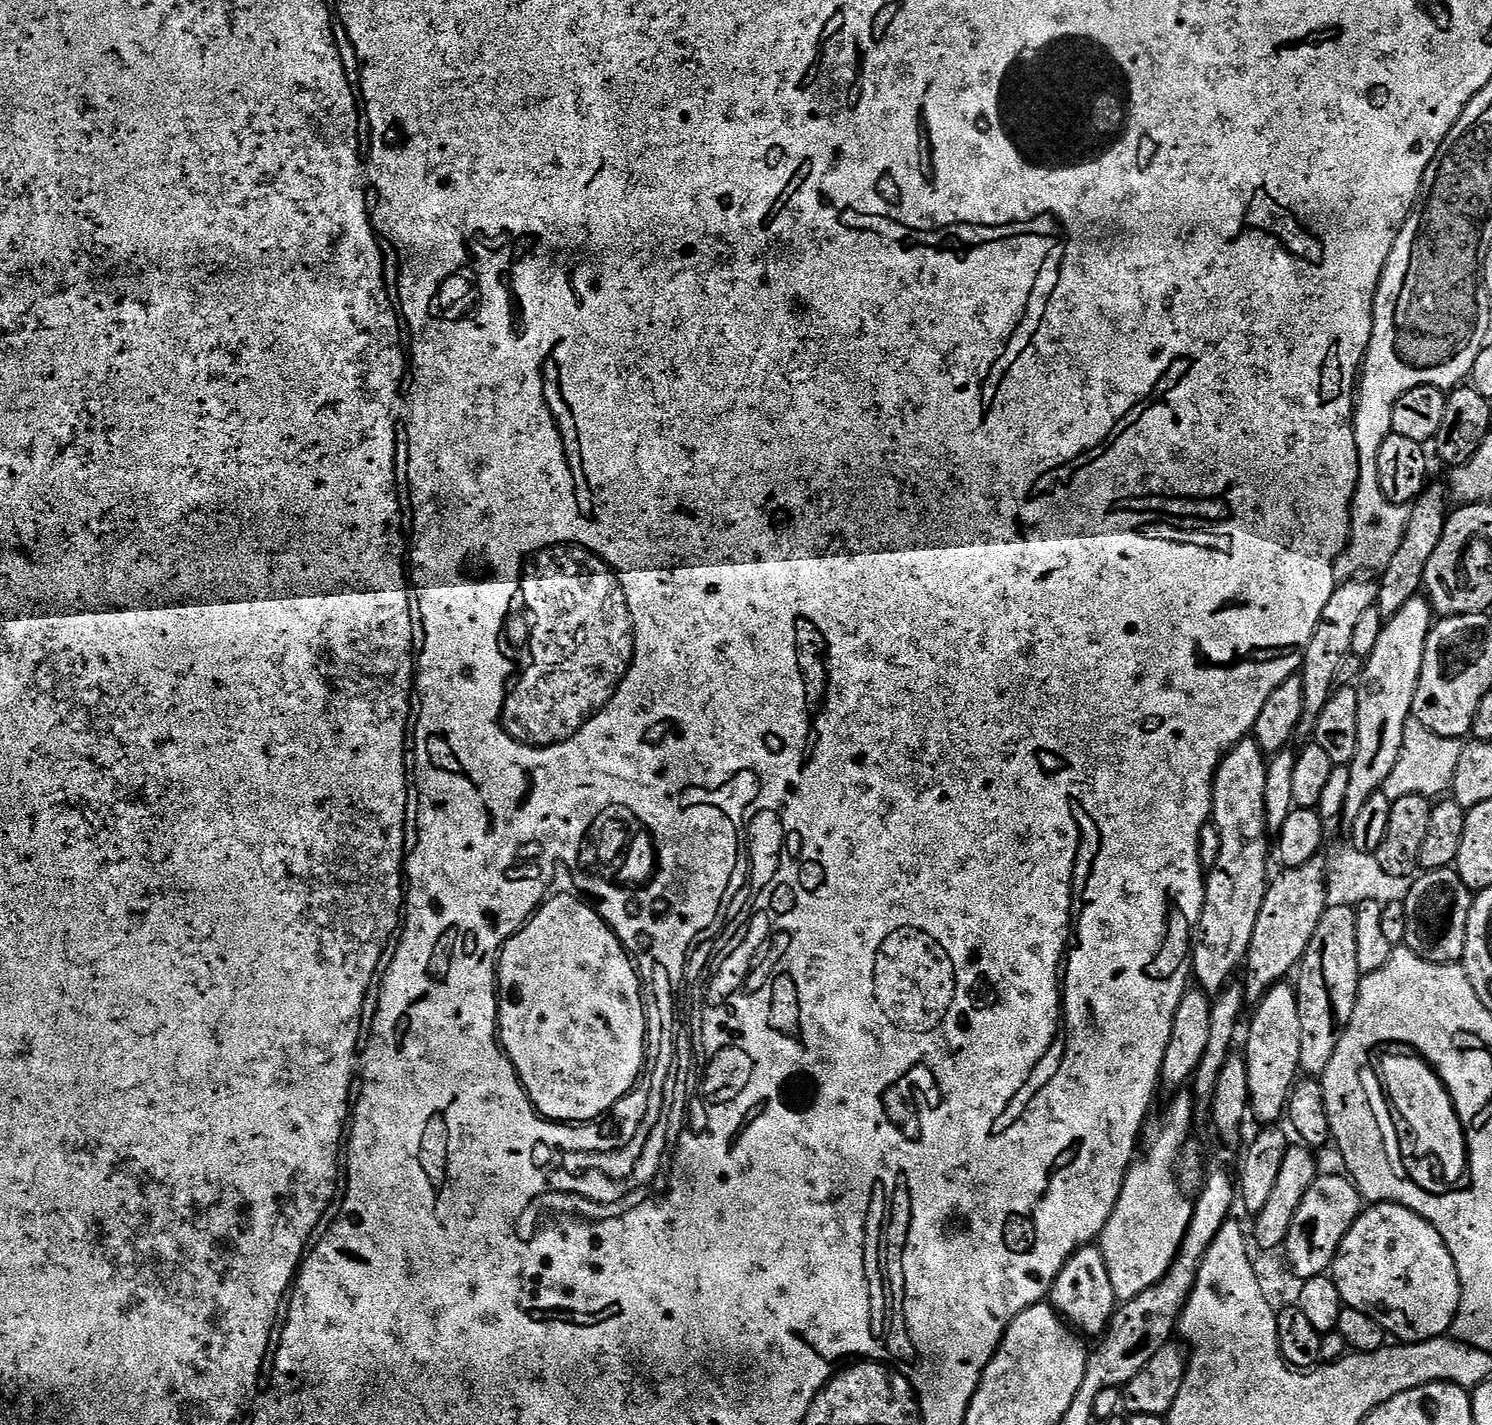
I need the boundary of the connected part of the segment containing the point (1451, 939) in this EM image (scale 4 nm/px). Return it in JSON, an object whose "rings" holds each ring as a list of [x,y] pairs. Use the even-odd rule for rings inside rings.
{"rings":[[[1433,870],[1417,875],[1406,904],[1408,929],[1404,944],[1418,958],[1435,964],[1454,964],[1463,957],[1464,943],[1468,941],[1468,913],[1474,896],[1455,871]],[[1422,875],[1422,876],[1420,876]]]}

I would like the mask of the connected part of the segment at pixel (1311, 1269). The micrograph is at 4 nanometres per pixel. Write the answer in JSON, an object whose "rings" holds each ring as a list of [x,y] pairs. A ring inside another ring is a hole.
{"rings":[[[1321,1175],[1312,1188],[1304,1196],[1300,1209],[1293,1217],[1293,1225],[1285,1237],[1284,1252],[1287,1263],[1292,1263],[1296,1271],[1297,1281],[1303,1282],[1315,1276],[1323,1276],[1331,1269],[1333,1260],[1336,1259],[1340,1243],[1354,1226],[1361,1212],[1366,1207],[1366,1201],[1361,1195],[1356,1183],[1347,1175],[1324,1176]],[[1296,1227],[1300,1227],[1298,1229]],[[1304,1242],[1304,1244],[1303,1244]]]}

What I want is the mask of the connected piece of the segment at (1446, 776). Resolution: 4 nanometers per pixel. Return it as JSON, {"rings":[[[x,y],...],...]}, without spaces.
{"rings":[[[1415,718],[1409,719],[1404,726],[1404,741],[1398,762],[1388,775],[1387,782],[1382,785],[1384,797],[1391,801],[1403,796],[1443,797],[1451,789],[1461,751],[1460,740],[1434,734]]]}

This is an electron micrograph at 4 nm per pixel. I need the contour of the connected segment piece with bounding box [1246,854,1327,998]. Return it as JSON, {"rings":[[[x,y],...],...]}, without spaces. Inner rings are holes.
{"rings":[[[1318,854],[1310,862],[1297,868],[1284,868],[1281,873],[1276,881],[1273,879],[1267,885],[1246,959],[1248,992],[1256,996],[1255,998],[1263,997],[1269,988],[1281,983],[1287,977],[1284,975],[1307,956],[1308,947],[1318,930],[1326,907],[1323,855]]]}

